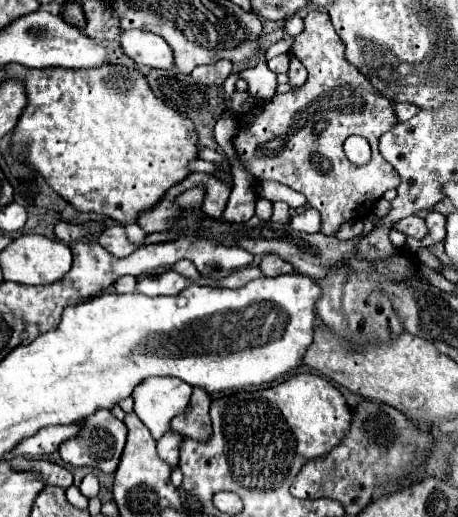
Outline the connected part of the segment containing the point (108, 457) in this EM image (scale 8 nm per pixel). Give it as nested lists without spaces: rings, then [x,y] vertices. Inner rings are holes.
[[[98,409],[96,413],[80,421],[80,433],[70,441],[64,441],[58,447],[58,453],[64,463],[70,463],[74,467],[92,467],[92,469],[100,469],[102,473],[114,473],[124,443],[126,443],[126,425],[118,421],[108,409]]]

